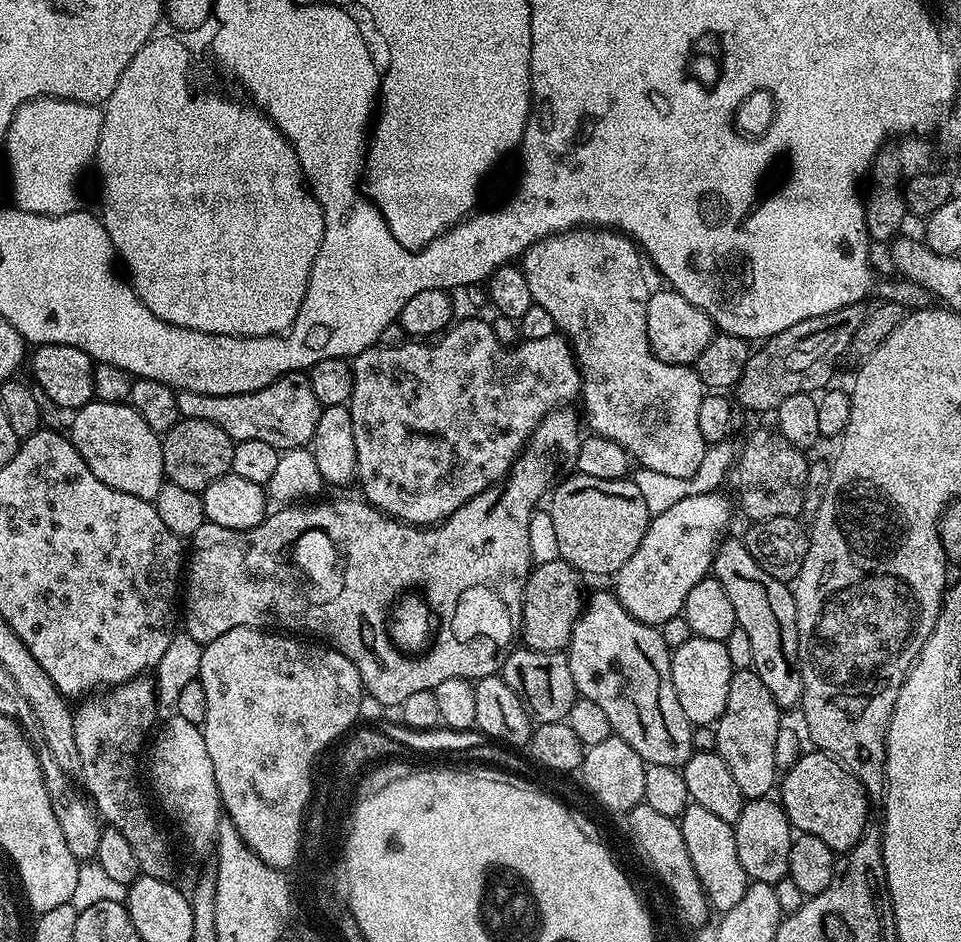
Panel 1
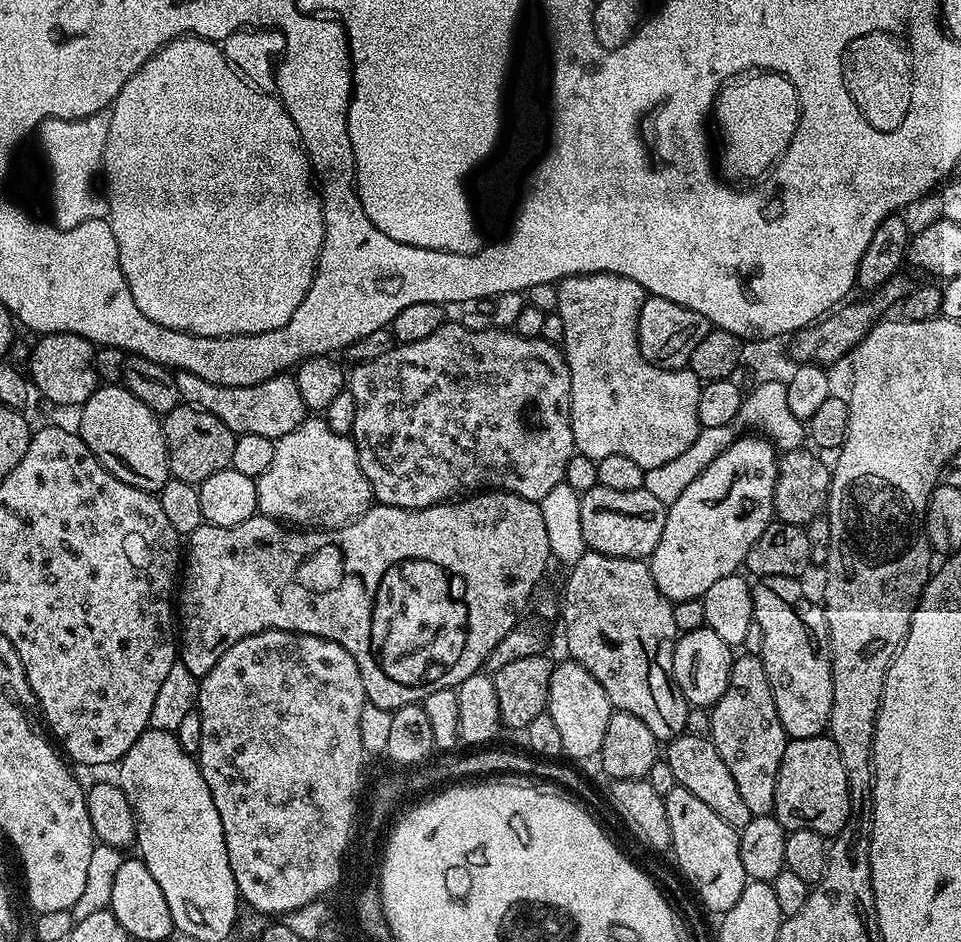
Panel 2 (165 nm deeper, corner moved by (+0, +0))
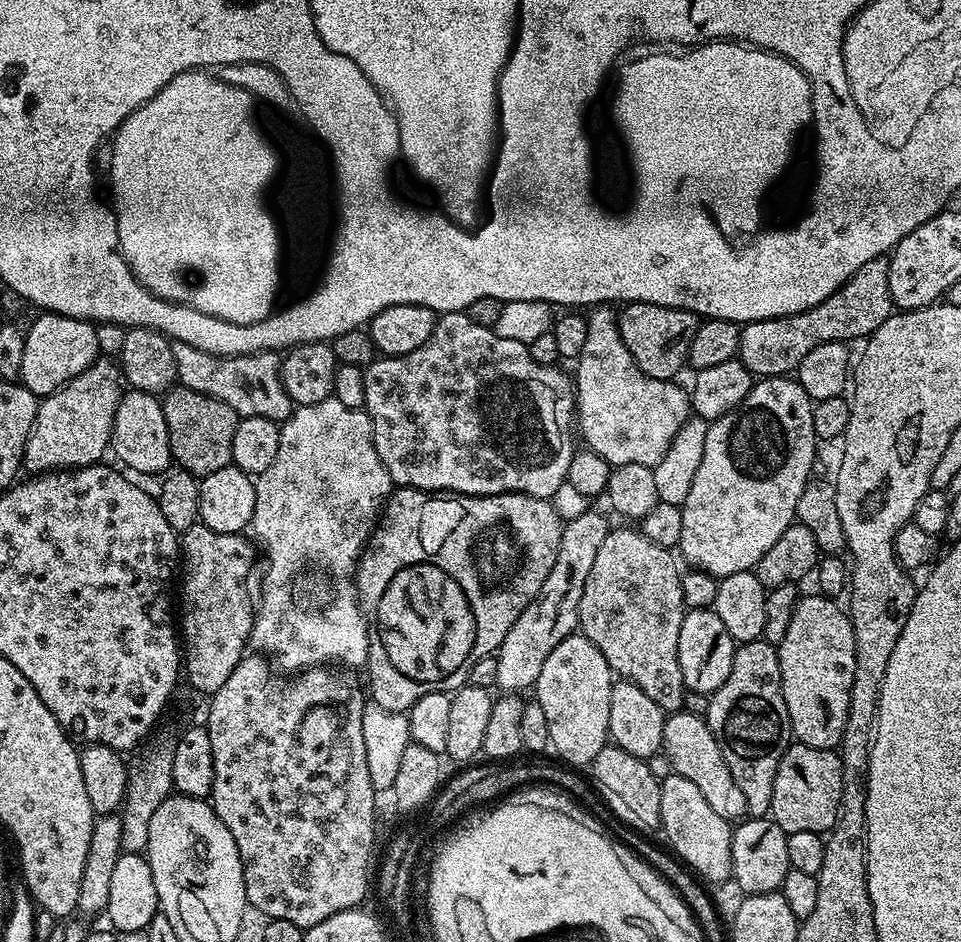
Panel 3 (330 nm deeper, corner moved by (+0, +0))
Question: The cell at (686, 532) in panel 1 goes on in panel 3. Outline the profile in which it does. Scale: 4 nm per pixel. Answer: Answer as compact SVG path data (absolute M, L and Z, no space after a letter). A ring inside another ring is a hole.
M765 376L753 383L750 394L738 408L722 418L711 421L702 450L702 462L682 505L682 534L679 555L689 569L708 576L721 577L751 572L756 564L782 538L782 533L796 520L798 498L810 483L812 463L816 460L818 439L814 432L814 401L796 378Z

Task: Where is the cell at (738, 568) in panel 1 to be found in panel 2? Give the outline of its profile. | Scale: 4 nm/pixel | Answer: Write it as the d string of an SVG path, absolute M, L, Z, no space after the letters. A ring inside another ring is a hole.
M761 576L752 584L752 618L762 626L762 650L758 655L766 666L766 678L770 678L782 730L794 740L825 735L834 702L826 614L804 593L800 583L794 576Z

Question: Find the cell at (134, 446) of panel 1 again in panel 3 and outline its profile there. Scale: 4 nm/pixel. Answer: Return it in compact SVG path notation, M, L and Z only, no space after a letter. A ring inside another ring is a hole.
M125 391L114 414L110 448L113 453L116 451L116 456L125 464L123 465L125 469L133 468L144 476L152 476L155 472L167 473L173 459L163 403L157 397L145 392Z

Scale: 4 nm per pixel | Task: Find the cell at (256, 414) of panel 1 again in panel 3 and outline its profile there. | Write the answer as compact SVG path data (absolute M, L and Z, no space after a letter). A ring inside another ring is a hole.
M177 340L172 341L172 349L176 379L183 387L198 390L198 394L206 394L210 398L218 398L218 402L226 402L226 406L230 406L230 410L234 410L241 418L257 416L283 422L292 417L294 405L280 377L281 353L255 352L245 356L219 356L206 354L206 350L197 350Z

